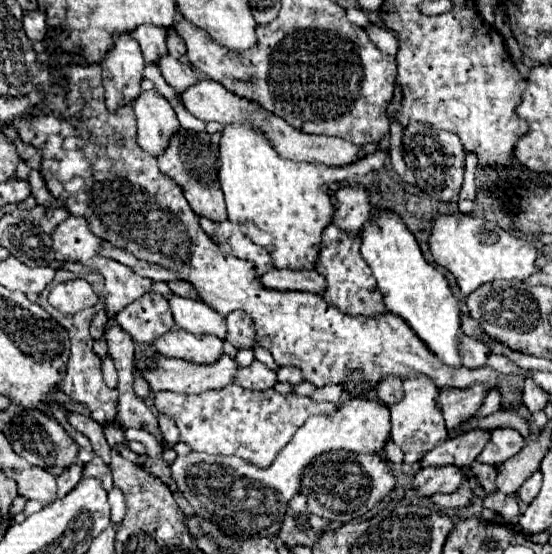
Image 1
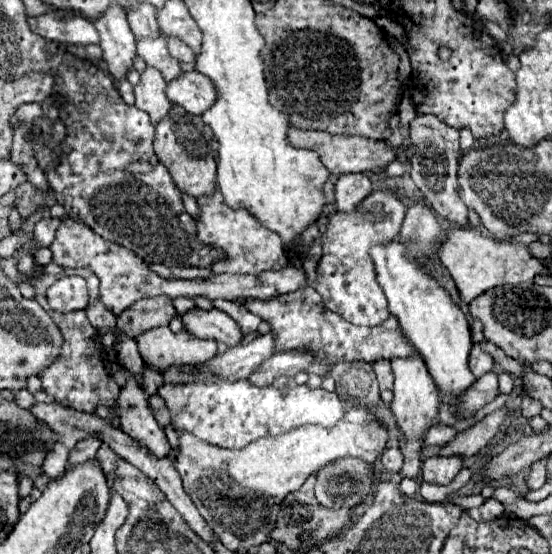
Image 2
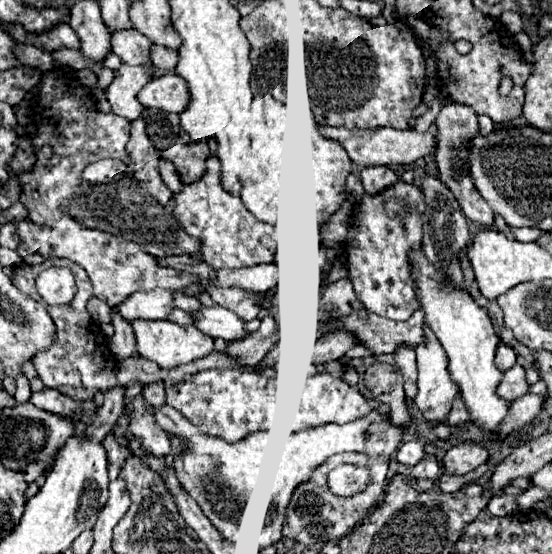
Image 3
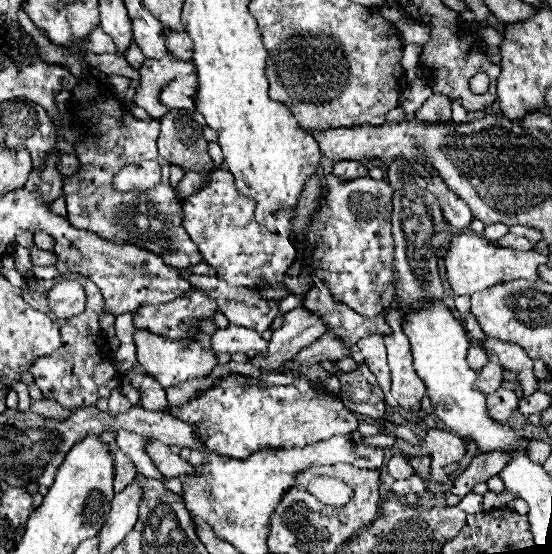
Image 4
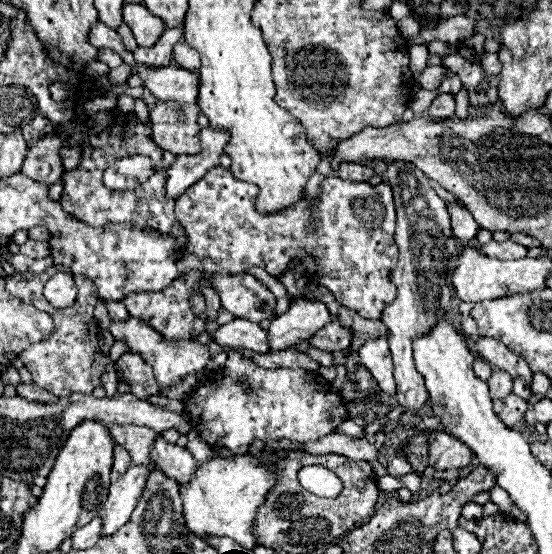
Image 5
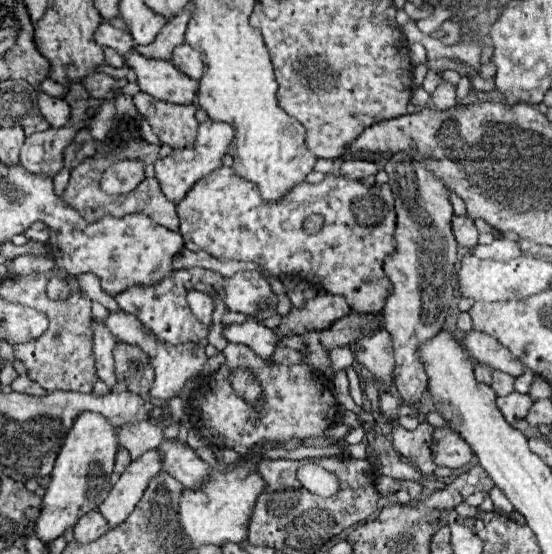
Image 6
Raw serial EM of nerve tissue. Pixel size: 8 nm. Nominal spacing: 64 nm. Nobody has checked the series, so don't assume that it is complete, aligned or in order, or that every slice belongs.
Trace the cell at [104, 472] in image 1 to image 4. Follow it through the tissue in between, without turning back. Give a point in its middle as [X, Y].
[125, 471]

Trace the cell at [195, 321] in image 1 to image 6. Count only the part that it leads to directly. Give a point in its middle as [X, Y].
[264, 341]

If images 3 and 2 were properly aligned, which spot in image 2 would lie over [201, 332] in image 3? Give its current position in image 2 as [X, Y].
[202, 339]

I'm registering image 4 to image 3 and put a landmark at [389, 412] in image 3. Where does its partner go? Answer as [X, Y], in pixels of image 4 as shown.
[373, 424]

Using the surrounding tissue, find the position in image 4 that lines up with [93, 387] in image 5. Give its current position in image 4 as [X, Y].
[97, 394]

